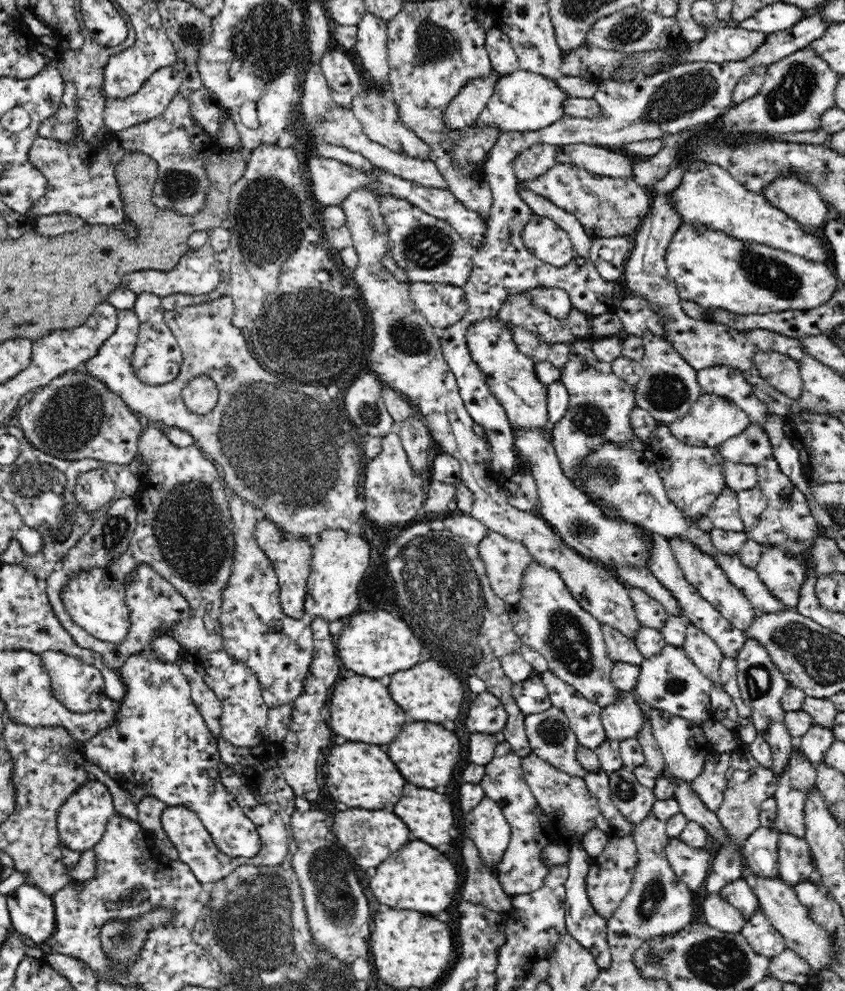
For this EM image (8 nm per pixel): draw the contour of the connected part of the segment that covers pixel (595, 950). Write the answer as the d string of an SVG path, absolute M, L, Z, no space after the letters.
M581 843L573 844L569 849L569 862L567 867L569 868L569 877L565 882L565 921L568 934L574 937L582 947L587 948L594 957L596 965L600 969L606 969L610 966L612 955L609 949L607 941L607 919L602 918L590 904L587 892L586 892L586 877L588 869L594 861L588 856L588 853L583 850Z

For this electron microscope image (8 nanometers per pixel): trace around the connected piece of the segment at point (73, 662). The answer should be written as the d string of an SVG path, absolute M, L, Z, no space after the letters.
M54 649L42 653L41 660L52 681L53 695L66 706L66 709L73 710L74 713L88 713L100 708L102 702L107 698L105 676L96 666Z

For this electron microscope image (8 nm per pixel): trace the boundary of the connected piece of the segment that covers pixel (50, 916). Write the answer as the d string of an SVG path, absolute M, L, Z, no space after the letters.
M19 885L7 895L7 901L17 933L40 944L48 942L59 930L53 897L38 885Z

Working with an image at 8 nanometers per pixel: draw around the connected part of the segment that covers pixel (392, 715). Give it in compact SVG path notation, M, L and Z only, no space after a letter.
M358 674L338 681L328 702L330 728L334 729L334 734L343 736L348 742L389 745L405 727L406 712L388 690L380 680Z

